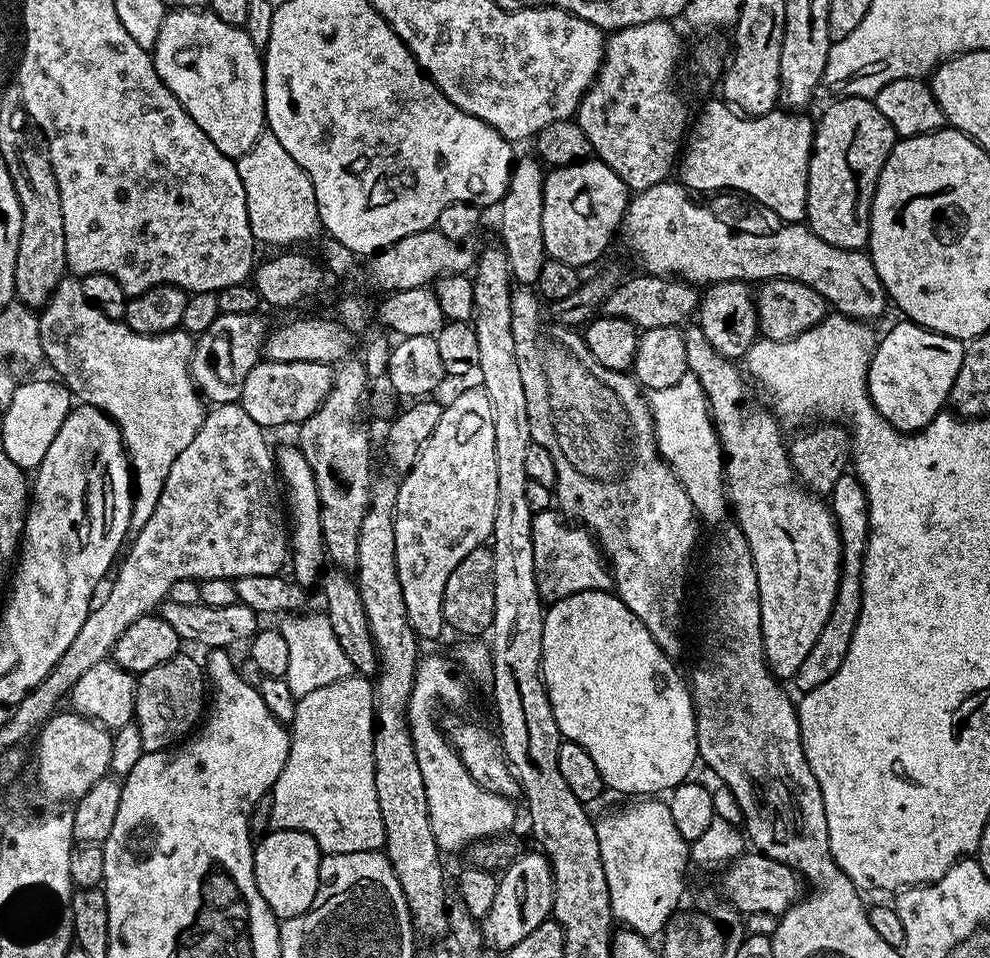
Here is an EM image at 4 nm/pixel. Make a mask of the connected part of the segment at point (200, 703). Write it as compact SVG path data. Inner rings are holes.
M187 652L139 673L136 681L134 722L139 726L144 752L165 751L189 735L201 721L206 708L206 674Z

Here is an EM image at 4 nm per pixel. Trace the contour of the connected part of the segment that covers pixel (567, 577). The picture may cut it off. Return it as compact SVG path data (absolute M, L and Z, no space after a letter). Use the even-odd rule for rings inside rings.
M552 510L538 512L532 517L532 541L540 595L545 601L555 602L579 592L603 592L613 587L612 574L600 545L587 528L569 522Z

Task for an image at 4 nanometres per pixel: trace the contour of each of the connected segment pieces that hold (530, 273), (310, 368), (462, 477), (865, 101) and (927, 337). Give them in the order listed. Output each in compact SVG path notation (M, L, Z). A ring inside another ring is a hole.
M529 154L521 160L519 157L512 165L506 194L498 205L498 211L500 211L498 240L506 250L513 281L520 286L535 285L546 259L542 238L542 198L544 197L545 175L545 165L541 164L535 155Z
M261 359L259 364L246 374L246 382L242 386L242 394L238 401L241 408L258 422L258 426L265 430L280 428L283 424L298 426L330 394L332 389L332 374L334 368L331 364L318 362L274 362Z
M483 394L477 396L456 396L449 404L446 404L442 418L438 426L434 426L434 434L422 446L414 466L409 472L403 473L398 490L398 502L396 503L396 521L394 522L394 542L396 543L396 569L402 586L402 598L406 602L406 614L412 623L412 629L417 637L428 640L436 640L440 631L445 631L446 625L442 614L442 590L446 590L446 578L450 578L450 570L470 554L470 550L481 547L491 537L494 526L494 506L498 502L498 474L494 471L494 414L490 406L490 398Z
M842 96L833 101L814 124L808 163L806 223L822 242L830 242L835 248L860 250L868 243L876 180L898 137L894 126L890 126L882 110L878 110L875 99Z
M907 318L901 321L901 324L894 325L885 336L883 333L879 337L868 367L868 393L878 414L882 414L882 418L886 418L886 422L893 424L899 432L919 432L939 412L945 411L954 378L958 378L958 370L962 370L965 341L932 332Z

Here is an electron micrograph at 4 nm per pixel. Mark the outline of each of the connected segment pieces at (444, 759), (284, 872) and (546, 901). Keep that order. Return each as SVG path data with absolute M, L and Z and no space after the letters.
M425 655L418 664L414 707L408 717L408 725L416 743L418 767L422 770L422 782L426 782L426 802L436 845L439 846L441 853L448 854L448 852L458 851L463 844L471 846L478 840L500 838L508 834L508 831L516 824L516 808L512 805L515 803L509 797L499 796L478 786L478 782L474 782L474 778L470 778L466 766L462 766L462 758L458 758L458 754L448 743L448 737L444 735L441 725L438 723L438 716L436 720L436 700L445 700L448 704L460 704L467 698L468 688L450 661L443 660L440 656L427 656Z
M282 828L269 831L269 836L259 837L252 857L254 858L254 878L266 906L283 922L300 916L312 908L320 885L320 861L322 853L318 842L305 832Z
M543 851L523 852L517 855L503 869L504 877L499 877L494 896L494 906L490 906L488 915L482 921L482 931L489 941L508 940L515 942L526 938L533 930L538 930L544 920L552 915L554 894L554 878L552 877L552 863Z

